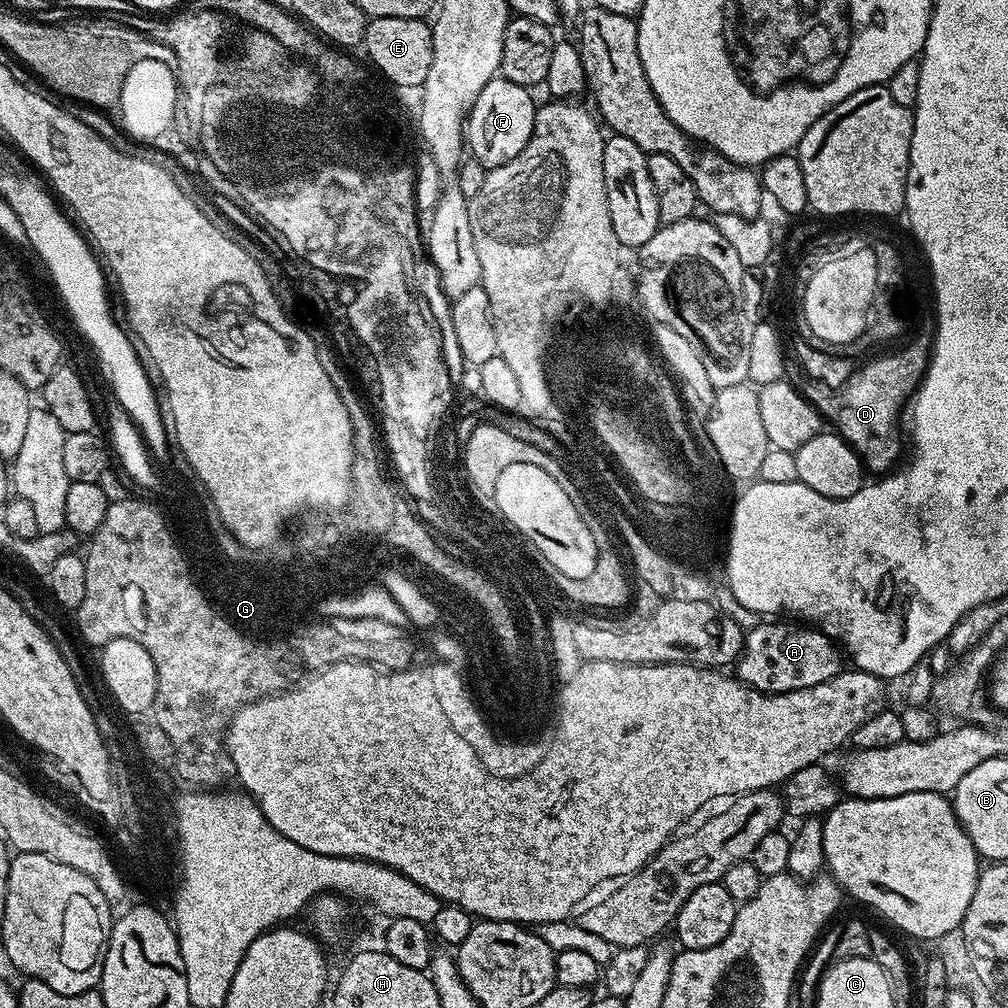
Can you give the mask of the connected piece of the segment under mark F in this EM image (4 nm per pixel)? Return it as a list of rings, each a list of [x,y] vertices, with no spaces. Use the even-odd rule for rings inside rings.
[[[503,78],[492,79],[478,94],[477,101],[474,102],[466,119],[466,148],[471,159],[476,160],[485,170],[491,170],[510,162],[515,156],[522,154],[526,142],[530,142],[538,107],[537,101],[532,101],[532,95],[529,89]]]

